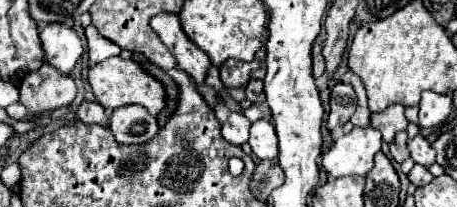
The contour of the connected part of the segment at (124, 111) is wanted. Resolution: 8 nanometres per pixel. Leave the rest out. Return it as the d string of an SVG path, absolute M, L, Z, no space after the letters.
M126 105L112 113L110 131L118 143L134 145L150 141L158 133L158 123L156 117L150 115L144 107Z

